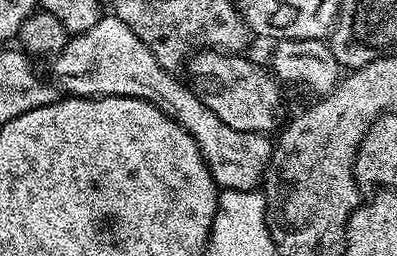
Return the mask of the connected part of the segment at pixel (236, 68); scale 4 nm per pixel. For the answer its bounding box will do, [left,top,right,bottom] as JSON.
[185,50,283,133]

